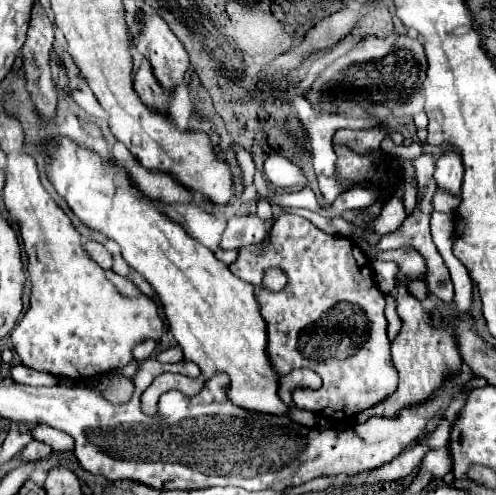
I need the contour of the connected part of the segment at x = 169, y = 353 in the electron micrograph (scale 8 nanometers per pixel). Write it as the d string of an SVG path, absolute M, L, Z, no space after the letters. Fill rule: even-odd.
M174 346L174 348L168 348L168 350L160 352L156 358L160 362L180 362L180 360L184 360L184 354L182 354L180 346Z

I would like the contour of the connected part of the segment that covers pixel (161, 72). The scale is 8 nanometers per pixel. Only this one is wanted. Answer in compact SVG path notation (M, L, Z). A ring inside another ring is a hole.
M142 16L138 50L150 60L154 76L166 92L186 82L190 68L188 52L160 16Z

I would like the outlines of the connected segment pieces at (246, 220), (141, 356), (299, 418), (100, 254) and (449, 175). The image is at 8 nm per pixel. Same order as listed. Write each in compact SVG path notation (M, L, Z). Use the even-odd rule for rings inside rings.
M236 216L228 220L228 226L222 234L222 242L220 248L224 250L238 250L250 244L258 244L268 228L272 226L272 222L262 222L258 216Z
M144 340L142 344L136 344L136 348L134 348L132 356L134 356L138 362L144 362L146 358L150 358L150 356L152 356L154 348L156 348L156 340Z
M294 404L290 406L290 416L296 420L296 422L300 422L300 424L310 424L310 426L316 426L316 420L314 420L314 414L312 412L308 412L308 410L296 410L294 408Z
M88 240L88 242L84 242L84 248L88 250L88 254L90 254L102 268L112 268L112 254L110 254L100 242Z
M444 152L436 160L434 178L442 190L446 190L450 194L460 194L462 176L464 176L464 164L462 164L458 152Z

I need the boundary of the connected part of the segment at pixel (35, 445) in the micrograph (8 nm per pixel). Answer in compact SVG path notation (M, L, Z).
M38 440L30 442L22 452L20 452L20 460L22 462L38 462L38 460L46 460L50 456L50 448L46 450L46 446Z

